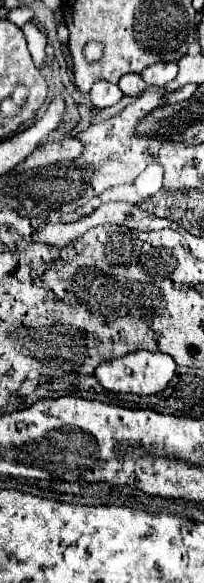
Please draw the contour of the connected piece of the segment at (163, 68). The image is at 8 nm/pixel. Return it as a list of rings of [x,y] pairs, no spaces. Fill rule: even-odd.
[[[158,62],[152,64],[148,68],[142,70],[142,78],[146,84],[154,84],[154,86],[166,86],[170,80],[174,80],[178,74],[178,66],[176,62]]]

